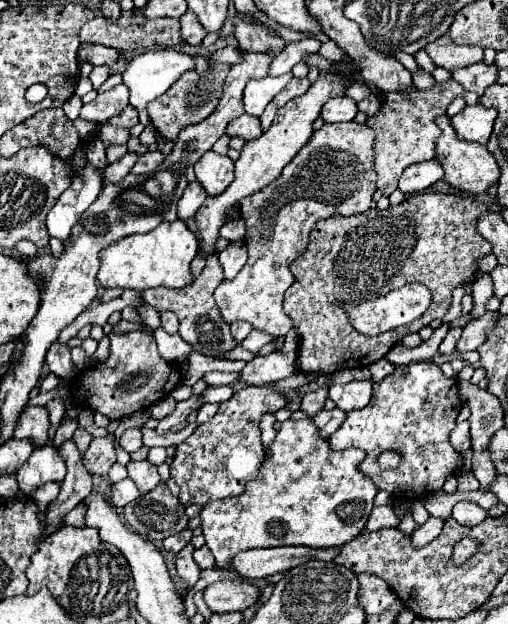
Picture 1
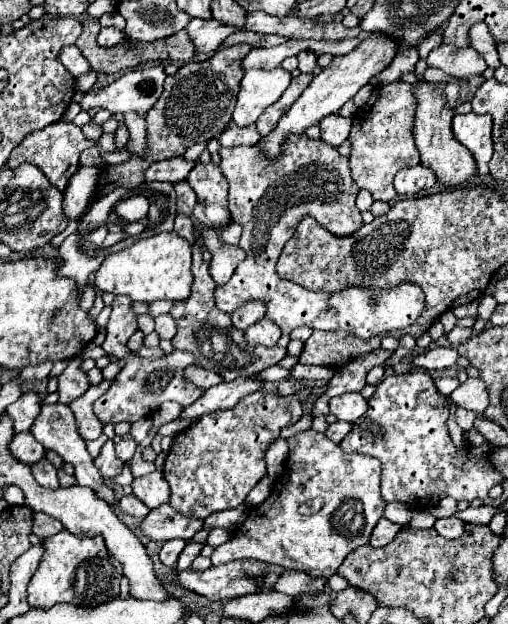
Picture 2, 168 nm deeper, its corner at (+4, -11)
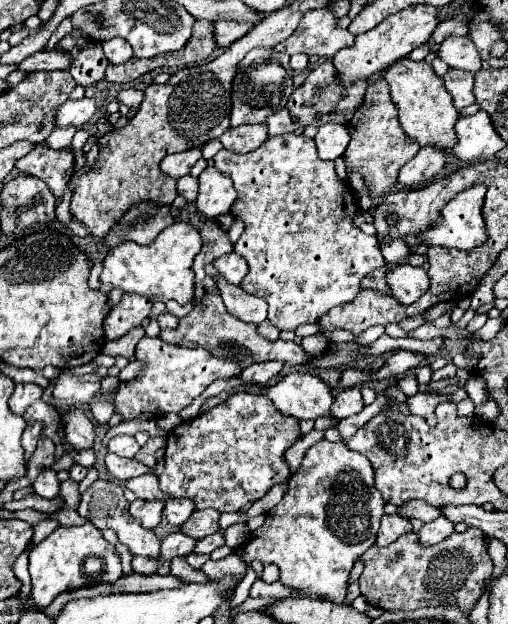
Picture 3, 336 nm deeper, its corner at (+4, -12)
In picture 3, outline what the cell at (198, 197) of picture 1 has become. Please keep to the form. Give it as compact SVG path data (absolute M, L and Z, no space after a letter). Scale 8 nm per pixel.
M183 176L177 180L177 192L187 200L187 202L193 202L197 198L197 178L193 176Z

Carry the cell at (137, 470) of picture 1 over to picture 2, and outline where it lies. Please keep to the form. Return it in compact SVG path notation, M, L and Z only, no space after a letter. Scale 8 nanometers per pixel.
M155 471L147 477L137 477L131 483L131 487L133 487L133 495L139 497L149 509L159 507L169 501L169 485L159 471Z

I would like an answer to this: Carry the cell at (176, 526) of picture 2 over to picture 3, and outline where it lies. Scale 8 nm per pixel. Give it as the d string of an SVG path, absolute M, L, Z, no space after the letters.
M207 508L207 510L197 510L193 512L193 516L181 526L181 530L187 534L187 536L193 536L193 538L203 538L203 536L211 536L219 530L219 518L221 514Z

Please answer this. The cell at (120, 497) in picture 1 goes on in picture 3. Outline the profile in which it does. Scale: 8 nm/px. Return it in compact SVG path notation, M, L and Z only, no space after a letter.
M135 500L129 508L131 516L139 520L139 524L147 530L155 530L161 522L161 512L163 512L163 500Z

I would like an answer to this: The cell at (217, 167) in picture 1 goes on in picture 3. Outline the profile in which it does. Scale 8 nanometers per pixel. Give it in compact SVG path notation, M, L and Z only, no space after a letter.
M207 168L199 176L199 196L195 202L195 208L205 218L217 218L221 214L227 214L237 198L237 192L233 188L233 182L221 174L217 168Z

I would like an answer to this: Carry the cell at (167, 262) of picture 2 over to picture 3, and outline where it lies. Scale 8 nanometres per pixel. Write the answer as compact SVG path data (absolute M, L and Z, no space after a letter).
M185 222L171 224L147 246L135 242L121 242L119 246L107 252L103 262L101 282L121 288L123 292L143 294L153 302L175 300L179 304L187 304L193 300L193 292L195 292L193 258L199 254L201 244L203 242L197 228Z

